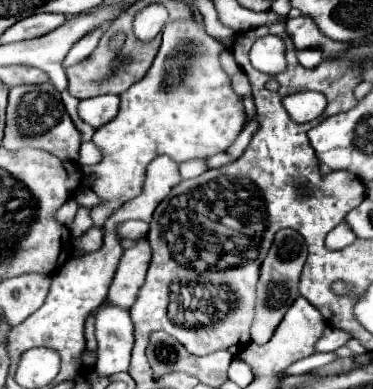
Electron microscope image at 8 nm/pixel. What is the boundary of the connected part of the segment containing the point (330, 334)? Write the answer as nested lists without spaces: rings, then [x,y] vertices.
[[[326,328],[322,338],[316,342],[316,352],[334,352],[336,348],[344,346],[346,340],[350,340],[350,334],[334,330],[334,328]]]

